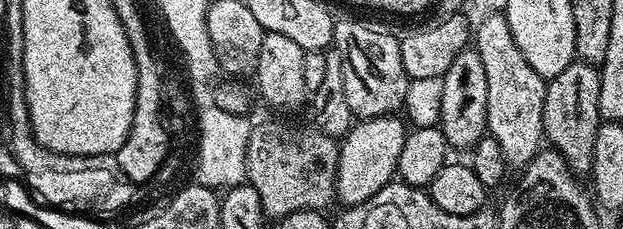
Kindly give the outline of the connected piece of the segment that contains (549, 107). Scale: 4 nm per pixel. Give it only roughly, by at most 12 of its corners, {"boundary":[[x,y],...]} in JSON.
{"boundary":[[575,59],[544,94],[545,139],[589,173],[599,69]]}

